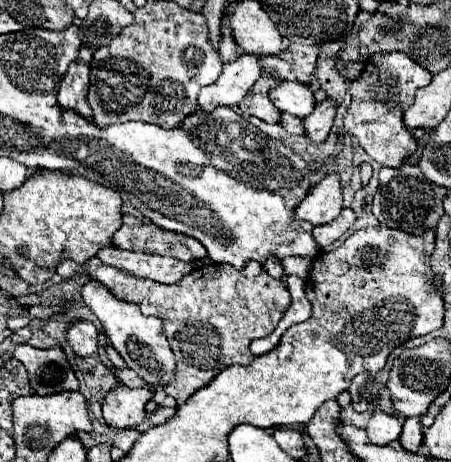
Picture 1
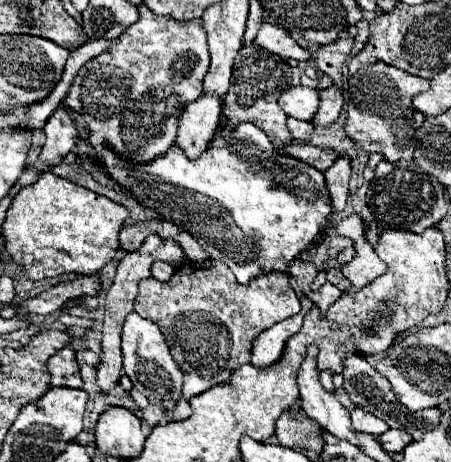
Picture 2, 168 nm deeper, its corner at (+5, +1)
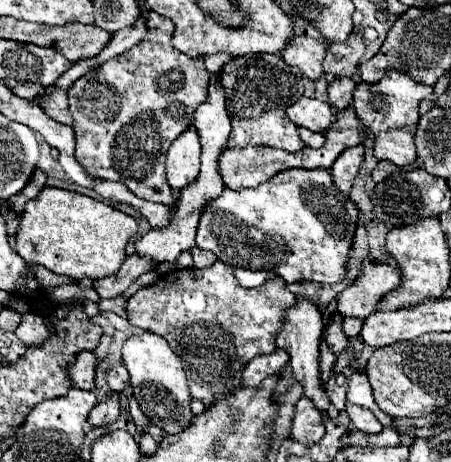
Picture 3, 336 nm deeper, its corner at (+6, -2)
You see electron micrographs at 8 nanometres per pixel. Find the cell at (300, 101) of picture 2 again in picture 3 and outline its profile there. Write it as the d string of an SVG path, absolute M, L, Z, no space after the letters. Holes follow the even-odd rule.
M308 97L298 99L292 107L288 107L288 117L298 127L318 131L318 133L324 133L338 121L336 109L332 105Z

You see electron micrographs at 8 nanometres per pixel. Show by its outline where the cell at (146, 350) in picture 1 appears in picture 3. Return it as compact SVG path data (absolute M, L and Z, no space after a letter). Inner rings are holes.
M140 331L124 343L122 349L124 365L130 373L132 381L132 393L142 409L142 413L148 417L148 421L156 427L160 427L166 435L174 435L178 431L184 431L188 423L192 423L194 413L190 409L190 389L188 379L182 369L180 359L172 353L168 343L160 339L160 335L150 331Z

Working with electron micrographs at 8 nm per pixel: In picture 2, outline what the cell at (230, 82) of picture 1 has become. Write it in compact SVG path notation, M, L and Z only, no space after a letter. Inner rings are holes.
M201 94L191 102L179 120L177 144L185 148L191 158L197 158L213 138L223 114L223 98L219 94Z

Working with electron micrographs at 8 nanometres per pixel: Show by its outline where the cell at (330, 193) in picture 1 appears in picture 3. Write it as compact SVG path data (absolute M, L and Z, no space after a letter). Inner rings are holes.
M360 143L356 147L348 147L330 167L334 183L336 183L336 187L340 187L340 191L344 191L344 195L350 193L350 187L360 169L362 157L364 157L364 145Z

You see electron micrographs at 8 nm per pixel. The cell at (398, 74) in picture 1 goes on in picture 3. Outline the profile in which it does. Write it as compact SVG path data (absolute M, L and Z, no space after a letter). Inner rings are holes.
M388 71L380 83L368 85L368 83L358 83L352 99L352 107L358 115L358 119L364 123L366 131L374 139L374 155L378 159L392 161L394 165L410 165L418 159L416 155L416 145L414 145L414 133L418 127L418 105L426 97L432 95L432 87L414 83L408 79L408 75L398 73L398 71Z

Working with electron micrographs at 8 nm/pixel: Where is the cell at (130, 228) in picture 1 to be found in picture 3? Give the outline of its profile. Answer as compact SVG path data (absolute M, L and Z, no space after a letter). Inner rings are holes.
M198 247L192 249L192 257L194 257L194 267L196 267L196 269L206 269L206 267L210 267L210 265L214 265L214 263L218 261L218 257L216 257L214 253L202 251L202 249L198 249Z

